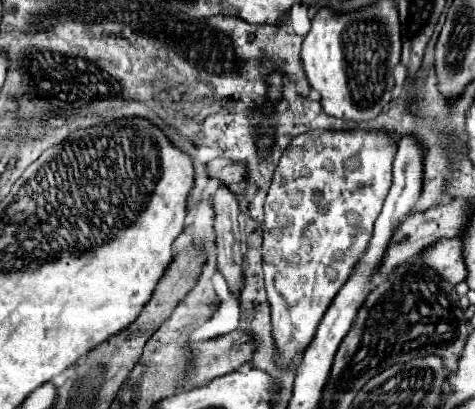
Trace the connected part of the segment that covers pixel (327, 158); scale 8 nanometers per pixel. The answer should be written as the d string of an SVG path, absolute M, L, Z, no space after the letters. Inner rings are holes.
M313 130L295 136L285 148L271 178L263 220L263 272L277 344L277 366L281 370L287 370L291 362L301 360L323 314L327 312L327 306L333 302L335 294L347 282L353 266L369 246L373 224L391 188L391 164L395 150L397 146L393 138L385 132L359 130Z

